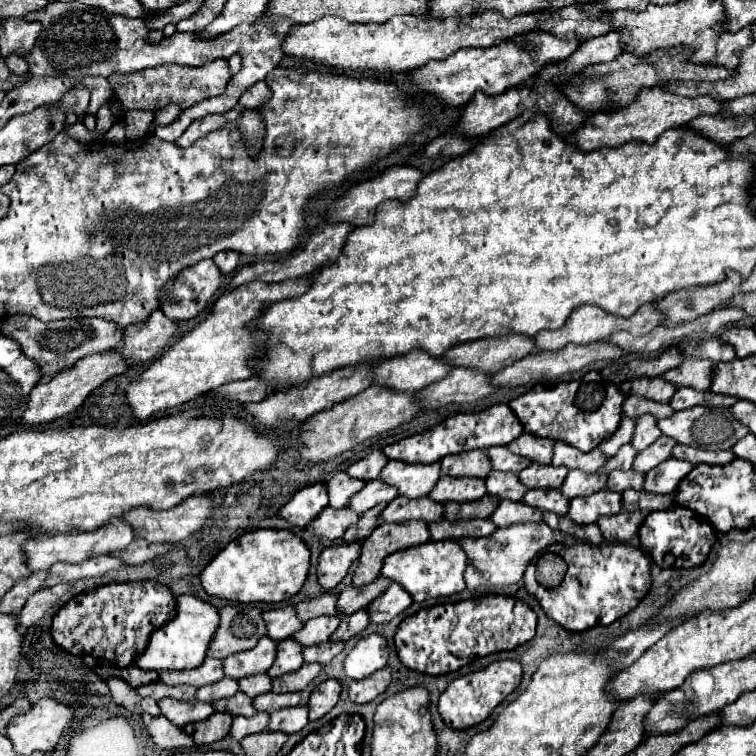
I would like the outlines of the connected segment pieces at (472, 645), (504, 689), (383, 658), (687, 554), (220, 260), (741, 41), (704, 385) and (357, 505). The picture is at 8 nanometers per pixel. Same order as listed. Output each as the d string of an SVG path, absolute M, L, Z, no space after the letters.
M486 594L454 604L436 604L408 616L396 630L394 644L404 666L426 672L446 674L462 668L474 658L500 650L512 650L536 634L538 618L534 610L516 596Z
M496 660L488 664L486 668L460 676L442 692L438 710L442 714L442 720L452 728L472 728L480 722L484 722L492 710L512 692L518 688L522 680L522 666L518 660Z
M370 634L356 642L344 660L344 672L350 680L360 680L388 664L388 644L382 634Z
M672 506L670 510L650 512L638 532L642 548L652 556L652 560L662 568L694 568L700 566L712 544L716 542L716 530L710 522L700 520L692 510L684 506Z
M218 252L214 256L214 262L224 274L230 274L238 268L238 254L236 252Z
M752 24L738 30L736 34L732 32L724 32L718 40L718 56L706 64L718 64L718 66L728 66L728 68L736 68L740 62L740 54L746 46L750 46L754 42L752 38Z
M686 356L682 360L682 364L668 370L666 374L662 374L662 378L676 384L678 388L692 386L696 390L708 390L710 388L710 374L714 374L712 370L714 370L714 362Z
M376 478L376 480L366 482L366 486L358 494L354 494L354 498L350 498L348 508L362 514L362 512L370 510L372 506L376 506L378 502L388 504L396 496L398 496L398 490L394 490L394 486L386 486L386 482L378 482L378 478Z

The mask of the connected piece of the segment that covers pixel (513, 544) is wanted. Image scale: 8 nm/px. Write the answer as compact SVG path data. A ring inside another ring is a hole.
M544 522L510 524L506 528L498 528L494 534L486 536L486 538L462 538L460 546L468 556L468 566L464 572L468 590L476 590L480 586L506 586L506 584L520 582L522 574L526 572L526 566L532 562L532 558L540 550L544 550L548 544L554 544L554 542L572 546L578 542L578 538L570 538L570 534L562 534L560 530L552 530Z

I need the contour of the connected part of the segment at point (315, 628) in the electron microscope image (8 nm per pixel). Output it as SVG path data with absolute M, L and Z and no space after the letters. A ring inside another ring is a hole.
M318 616L310 622L304 624L302 630L298 630L292 638L296 642L300 642L302 646L314 646L314 644L322 644L322 642L328 642L332 632L338 628L340 624L340 618L338 616Z

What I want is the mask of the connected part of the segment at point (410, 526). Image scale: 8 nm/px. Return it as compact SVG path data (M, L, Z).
M410 520L402 524L382 522L362 542L362 552L354 572L354 586L370 584L382 570L384 558L402 548L412 548L430 540L428 524L422 520Z

